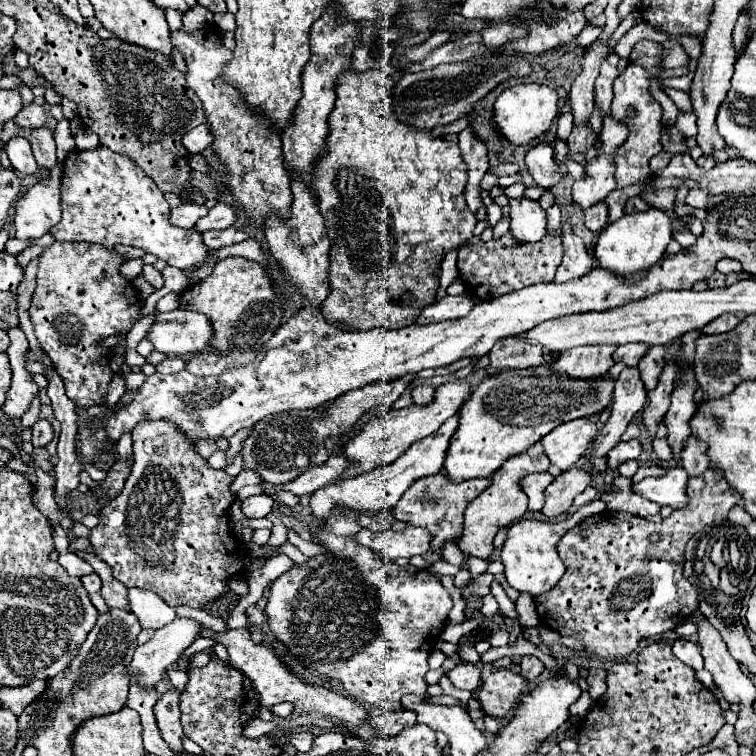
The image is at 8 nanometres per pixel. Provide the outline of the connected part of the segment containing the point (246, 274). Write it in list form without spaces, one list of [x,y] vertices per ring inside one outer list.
[[[226,257],[218,261],[206,279],[188,285],[180,293],[178,309],[204,313],[212,323],[212,343],[186,361],[186,371],[198,377],[220,375],[226,369],[252,363],[260,347],[264,347],[282,323],[282,307],[264,267],[244,257]]]

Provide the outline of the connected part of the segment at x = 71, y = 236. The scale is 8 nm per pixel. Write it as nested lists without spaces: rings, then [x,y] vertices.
[[[100,145],[92,151],[70,151],[61,181],[61,220],[50,231],[56,241],[94,241],[113,249],[116,243],[140,247],[172,267],[186,269],[202,263],[208,249],[194,229],[178,229],[168,223],[170,205],[156,183],[144,175],[128,155]]]

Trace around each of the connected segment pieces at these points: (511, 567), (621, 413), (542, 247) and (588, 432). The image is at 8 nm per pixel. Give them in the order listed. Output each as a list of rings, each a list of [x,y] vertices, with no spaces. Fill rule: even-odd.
[[[594,499],[592,503],[580,507],[574,515],[566,517],[564,521],[558,523],[546,523],[546,521],[536,521],[536,519],[520,519],[516,523],[512,523],[508,527],[508,539],[502,547],[502,563],[506,567],[506,581],[510,587],[514,587],[516,591],[526,591],[530,595],[540,595],[548,589],[552,589],[560,577],[564,575],[564,563],[560,561],[558,553],[556,553],[556,543],[562,539],[562,535],[572,529],[574,525],[578,525],[580,521],[584,521],[586,517],[592,517],[606,510],[606,504],[600,499]]]
[[[626,367],[616,379],[612,415],[606,421],[602,433],[596,437],[594,449],[588,455],[590,461],[594,463],[594,471],[600,473],[606,469],[608,451],[620,441],[620,435],[624,433],[632,417],[644,409],[646,397],[648,397],[648,391],[640,379],[640,371]]]
[[[508,231],[500,239],[490,239],[490,241],[480,241],[476,245],[464,245],[464,247],[460,247],[458,249],[458,275],[464,281],[466,291],[474,299],[488,301],[488,299],[502,297],[504,293],[512,293],[512,291],[524,289],[524,287],[534,285],[534,283],[548,283],[548,281],[552,281],[562,255],[564,255],[562,239],[560,239],[560,235],[556,231],[548,231],[546,237],[540,243],[516,243],[516,239],[512,239],[512,235]]]
[[[580,417],[552,429],[542,439],[542,445],[550,463],[562,471],[568,471],[586,455],[586,449],[596,433],[596,423],[588,417]]]

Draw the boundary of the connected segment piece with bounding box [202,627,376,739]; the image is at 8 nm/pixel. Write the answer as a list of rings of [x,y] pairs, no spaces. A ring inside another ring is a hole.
[[[204,629],[204,639],[214,639],[216,643],[226,645],[228,655],[230,655],[230,665],[238,671],[242,671],[254,685],[258,697],[260,697],[260,705],[262,707],[272,707],[276,703],[282,701],[290,701],[292,705],[298,707],[300,713],[300,727],[320,727],[324,731],[336,731],[336,733],[346,733],[350,731],[352,735],[360,737],[360,739],[372,739],[376,737],[376,731],[372,731],[372,727],[362,725],[366,721],[366,711],[360,703],[356,703],[354,699],[348,699],[340,693],[328,691],[324,687],[312,687],[302,683],[302,679],[298,679],[296,675],[292,675],[282,661],[278,659],[278,655],[264,643],[254,645],[250,641],[250,631],[248,629],[230,629],[224,633],[214,633],[210,629]]]

